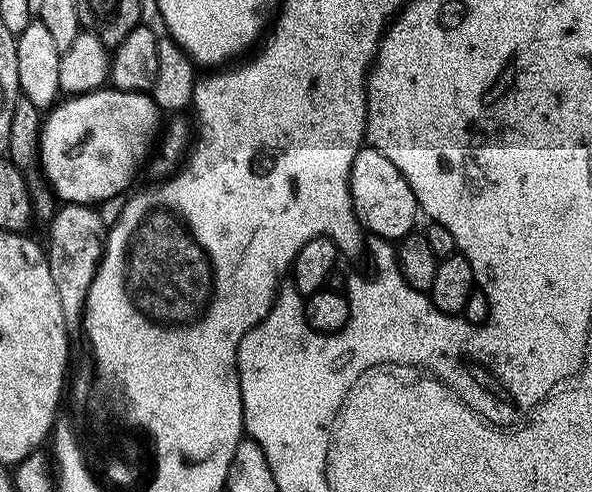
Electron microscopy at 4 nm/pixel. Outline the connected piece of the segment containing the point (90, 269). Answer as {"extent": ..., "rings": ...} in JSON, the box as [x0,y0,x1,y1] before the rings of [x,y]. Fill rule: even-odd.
{"extent":[46,204,106,327],"rings":[[[61,204],[51,221],[47,222],[48,241],[46,252],[50,275],[54,278],[54,288],[58,290],[58,299],[62,303],[64,322],[69,327],[81,324],[84,315],[84,300],[90,291],[90,283],[100,265],[100,256],[104,253],[106,221],[96,214],[91,205]]]}

